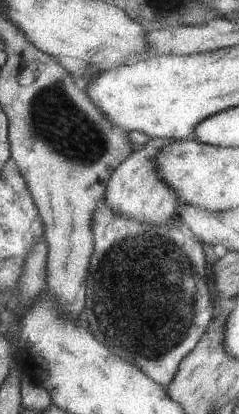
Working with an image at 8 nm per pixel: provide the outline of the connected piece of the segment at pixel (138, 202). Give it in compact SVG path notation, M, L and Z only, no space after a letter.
M152 138L145 146L136 147L135 151L110 178L106 192L106 201L115 212L127 216L127 218L139 220L143 224L155 226L169 225L169 220L179 214L181 200L177 198L175 190L165 184L165 180L159 174L157 168L157 156L159 152L169 144L168 138Z

